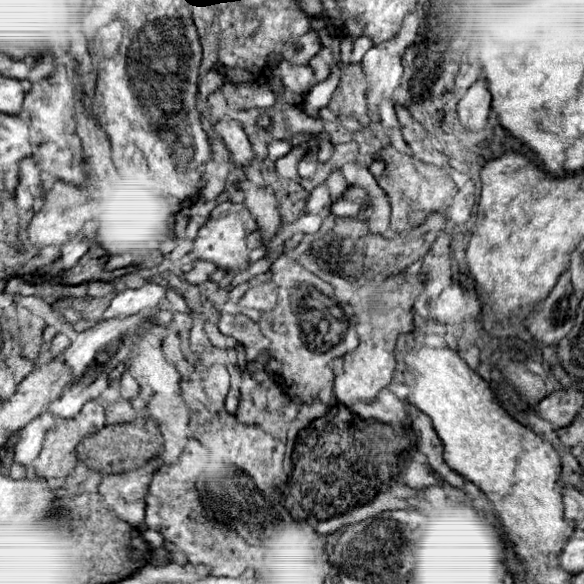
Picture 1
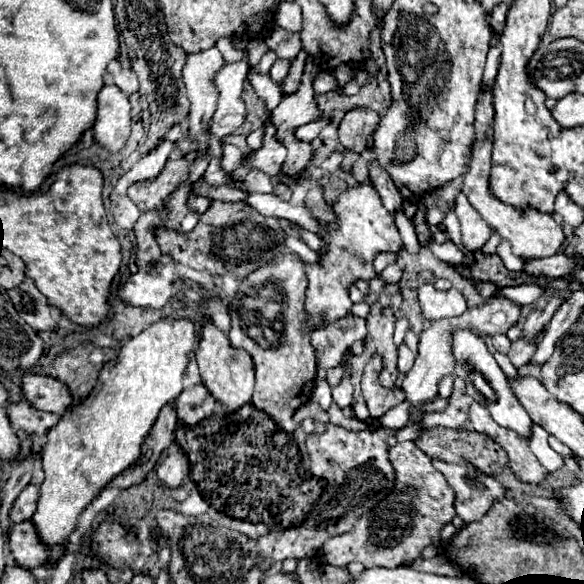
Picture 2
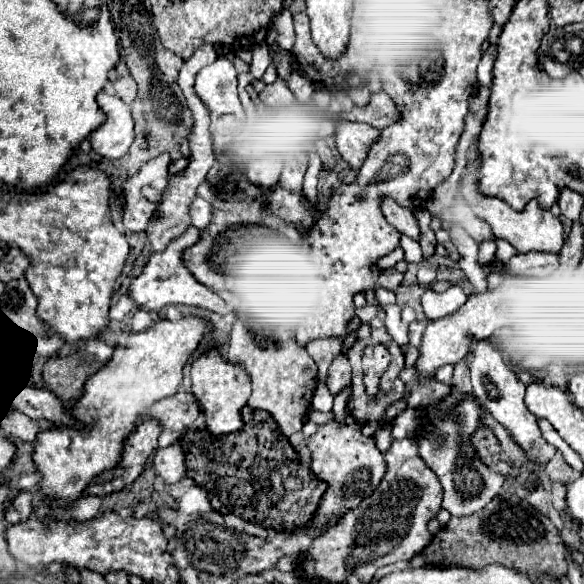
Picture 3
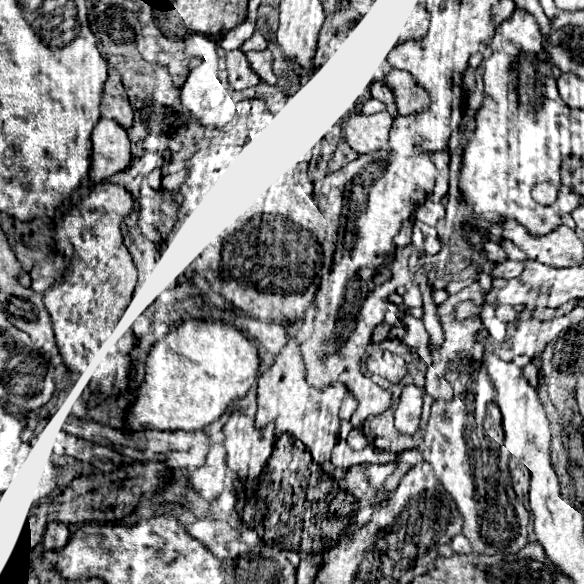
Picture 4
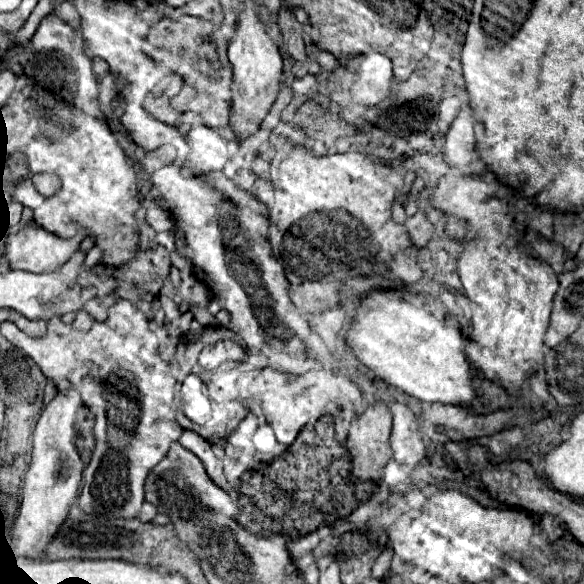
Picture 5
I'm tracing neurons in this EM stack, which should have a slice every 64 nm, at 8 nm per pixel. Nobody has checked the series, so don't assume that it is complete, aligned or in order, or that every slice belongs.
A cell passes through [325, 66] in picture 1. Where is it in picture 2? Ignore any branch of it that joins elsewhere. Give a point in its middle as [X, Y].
[258, 49]

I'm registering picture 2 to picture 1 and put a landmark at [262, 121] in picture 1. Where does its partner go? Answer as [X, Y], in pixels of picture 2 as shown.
[325, 106]

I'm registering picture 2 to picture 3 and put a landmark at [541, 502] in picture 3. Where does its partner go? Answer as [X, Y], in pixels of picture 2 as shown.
[557, 509]

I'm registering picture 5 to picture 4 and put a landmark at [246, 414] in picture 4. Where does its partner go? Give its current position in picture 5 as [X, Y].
[370, 385]

